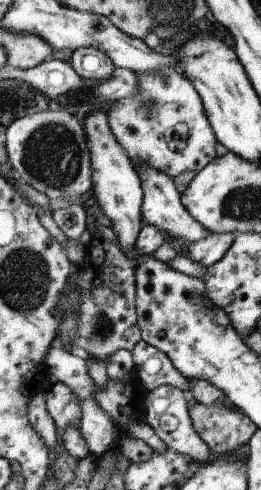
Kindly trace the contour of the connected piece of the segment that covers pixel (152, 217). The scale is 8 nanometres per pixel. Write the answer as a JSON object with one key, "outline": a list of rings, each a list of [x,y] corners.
{"outline":[[[136,164],[142,180],[142,222],[153,225],[157,230],[163,231],[172,237],[180,237],[188,243],[200,241],[210,233],[200,225],[183,206],[182,195],[179,195],[172,184],[172,178],[164,172],[149,168],[145,164]]]}

